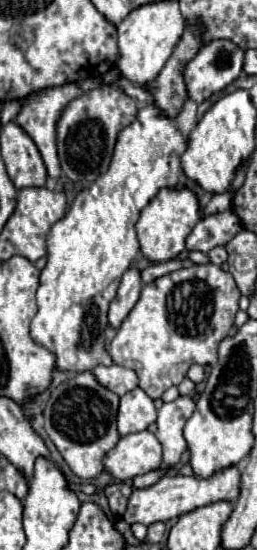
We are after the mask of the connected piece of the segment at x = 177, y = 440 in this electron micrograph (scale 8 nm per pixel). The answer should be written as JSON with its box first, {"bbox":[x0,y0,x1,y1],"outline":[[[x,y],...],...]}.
{"bbox":[157,396,195,466],"outline":[[[177,396],[173,402],[165,402],[157,418],[157,440],[163,446],[163,464],[173,466],[179,462],[181,454],[187,450],[183,438],[183,426],[195,410],[191,396]]]}

